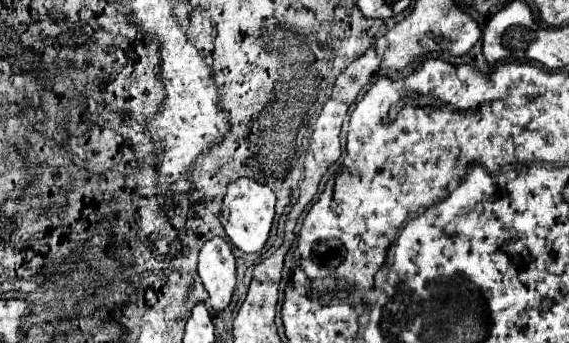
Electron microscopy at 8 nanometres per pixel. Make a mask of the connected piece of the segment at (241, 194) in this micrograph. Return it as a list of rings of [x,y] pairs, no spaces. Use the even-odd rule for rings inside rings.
[[[241,177],[227,187],[227,195],[223,199],[223,209],[221,209],[219,219],[225,227],[231,243],[237,249],[241,249],[243,253],[257,253],[265,247],[265,243],[269,239],[273,217],[275,217],[275,193],[267,185]]]

